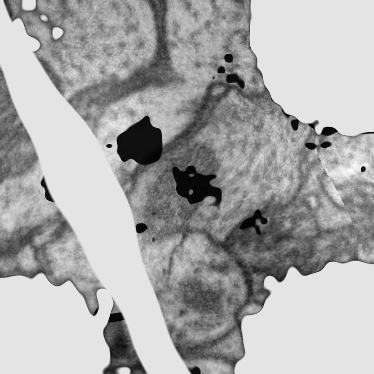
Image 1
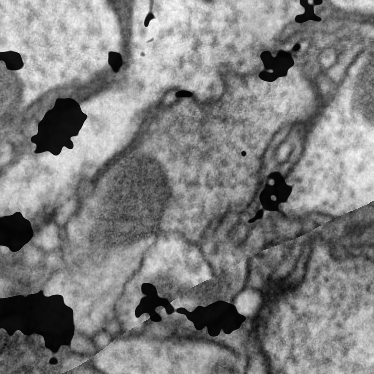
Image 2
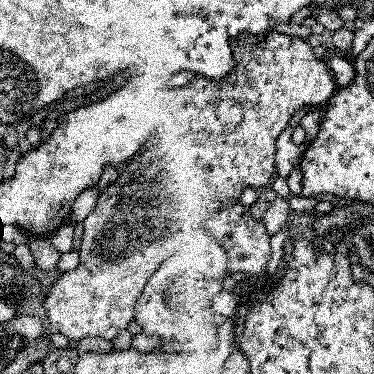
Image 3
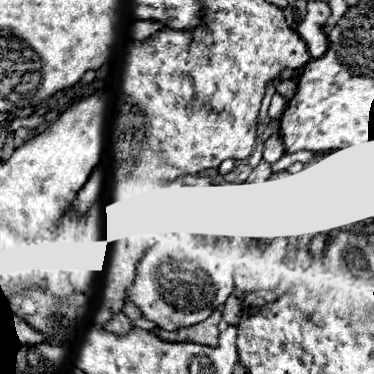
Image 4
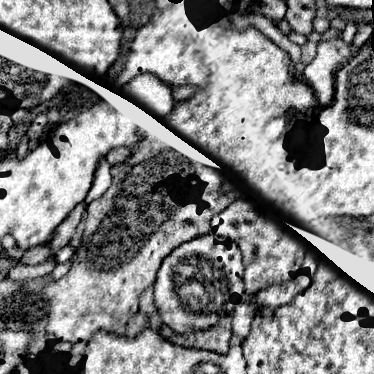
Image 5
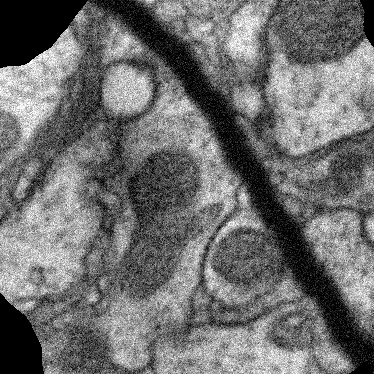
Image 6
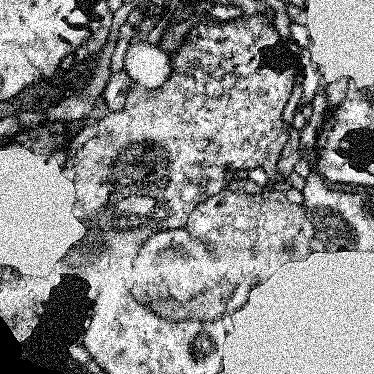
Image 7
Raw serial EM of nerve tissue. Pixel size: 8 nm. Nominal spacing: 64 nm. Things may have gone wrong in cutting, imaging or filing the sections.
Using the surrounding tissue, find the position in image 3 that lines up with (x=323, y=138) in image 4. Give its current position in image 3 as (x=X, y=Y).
(x=352, y=184)

